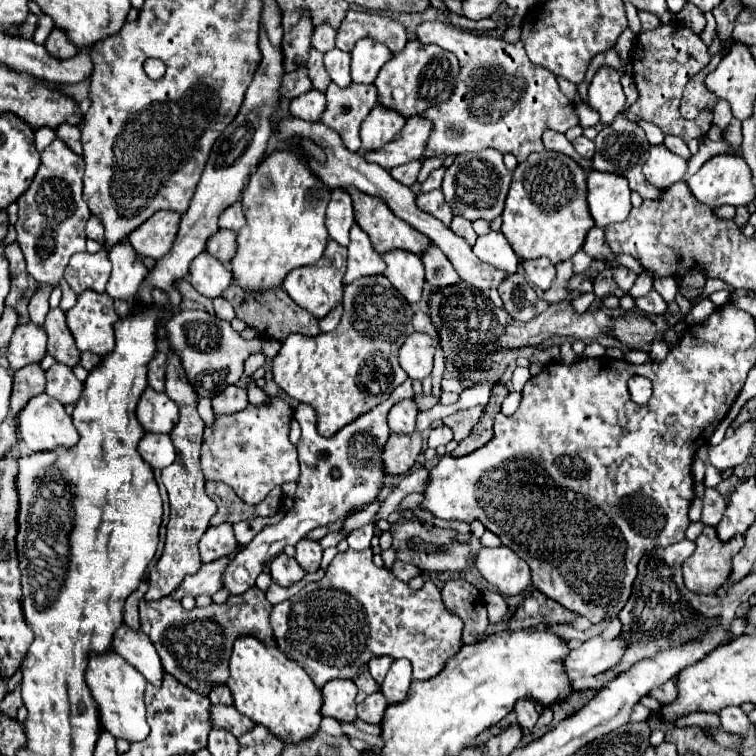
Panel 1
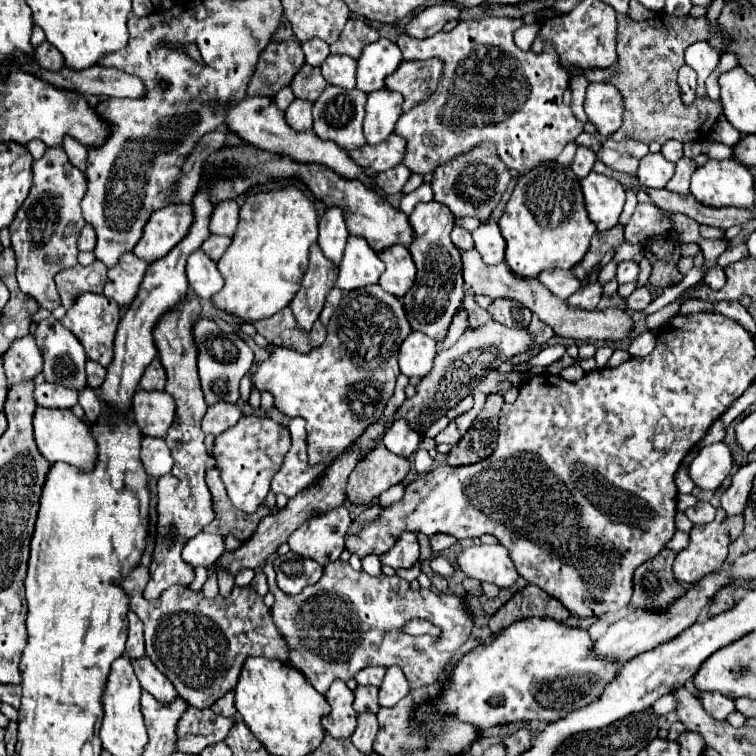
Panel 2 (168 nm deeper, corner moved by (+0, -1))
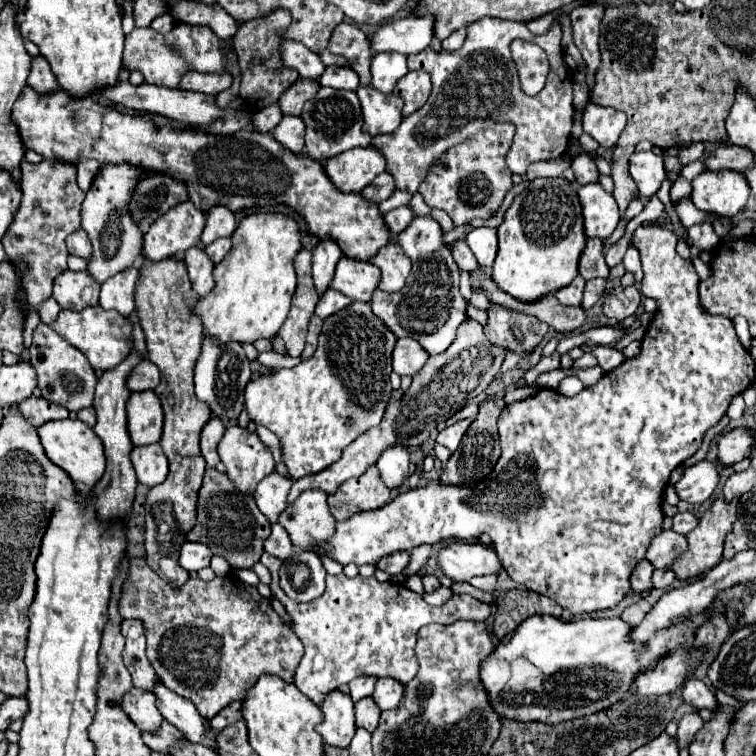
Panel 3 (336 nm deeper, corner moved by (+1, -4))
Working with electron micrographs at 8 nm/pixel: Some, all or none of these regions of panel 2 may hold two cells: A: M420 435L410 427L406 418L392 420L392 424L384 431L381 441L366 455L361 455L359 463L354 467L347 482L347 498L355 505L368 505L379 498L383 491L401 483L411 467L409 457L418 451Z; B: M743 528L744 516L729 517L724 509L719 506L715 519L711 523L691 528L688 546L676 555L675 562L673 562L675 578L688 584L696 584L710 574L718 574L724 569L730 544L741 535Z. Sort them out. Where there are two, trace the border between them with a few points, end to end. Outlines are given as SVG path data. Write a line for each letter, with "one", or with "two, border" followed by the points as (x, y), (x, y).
A: two, border (381, 440), (388, 450), (407, 458)
B: one

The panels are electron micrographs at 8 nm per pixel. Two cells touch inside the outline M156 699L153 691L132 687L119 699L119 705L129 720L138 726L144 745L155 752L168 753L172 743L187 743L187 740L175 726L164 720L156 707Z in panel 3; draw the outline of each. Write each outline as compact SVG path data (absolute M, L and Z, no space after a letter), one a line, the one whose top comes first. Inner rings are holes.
M132 687L119 699L119 705L141 732L151 733L164 720L156 707L156 699L153 691Z
M163 720L160 726L157 726L157 729L151 733L141 732L141 738L144 745L148 746L150 750L163 753L168 753L171 744L176 741L187 743L186 738L183 738L183 734L179 733L175 726L170 725L167 720Z

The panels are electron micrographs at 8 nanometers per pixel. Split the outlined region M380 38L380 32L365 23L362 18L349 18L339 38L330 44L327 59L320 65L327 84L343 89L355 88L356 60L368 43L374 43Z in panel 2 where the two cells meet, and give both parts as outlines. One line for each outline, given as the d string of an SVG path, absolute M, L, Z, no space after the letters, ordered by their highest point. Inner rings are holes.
M349 18L339 38L330 44L330 54L345 55L357 60L368 43L374 43L380 38L380 32L362 18Z
M329 54L320 65L323 78L328 85L353 89L356 87L357 62L345 55Z

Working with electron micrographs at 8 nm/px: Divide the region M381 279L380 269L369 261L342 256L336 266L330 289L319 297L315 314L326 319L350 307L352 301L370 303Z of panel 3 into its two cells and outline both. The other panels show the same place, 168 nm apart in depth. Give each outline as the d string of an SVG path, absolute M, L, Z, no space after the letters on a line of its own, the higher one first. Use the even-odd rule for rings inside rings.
M343 255L330 287L350 300L370 303L380 279L380 269L371 262L352 260Z
M332 288L328 289L321 297L319 297L316 304L315 314L319 318L326 319L332 314L336 314L339 310L345 310L346 307L350 307L353 300L344 296L344 294L338 293Z

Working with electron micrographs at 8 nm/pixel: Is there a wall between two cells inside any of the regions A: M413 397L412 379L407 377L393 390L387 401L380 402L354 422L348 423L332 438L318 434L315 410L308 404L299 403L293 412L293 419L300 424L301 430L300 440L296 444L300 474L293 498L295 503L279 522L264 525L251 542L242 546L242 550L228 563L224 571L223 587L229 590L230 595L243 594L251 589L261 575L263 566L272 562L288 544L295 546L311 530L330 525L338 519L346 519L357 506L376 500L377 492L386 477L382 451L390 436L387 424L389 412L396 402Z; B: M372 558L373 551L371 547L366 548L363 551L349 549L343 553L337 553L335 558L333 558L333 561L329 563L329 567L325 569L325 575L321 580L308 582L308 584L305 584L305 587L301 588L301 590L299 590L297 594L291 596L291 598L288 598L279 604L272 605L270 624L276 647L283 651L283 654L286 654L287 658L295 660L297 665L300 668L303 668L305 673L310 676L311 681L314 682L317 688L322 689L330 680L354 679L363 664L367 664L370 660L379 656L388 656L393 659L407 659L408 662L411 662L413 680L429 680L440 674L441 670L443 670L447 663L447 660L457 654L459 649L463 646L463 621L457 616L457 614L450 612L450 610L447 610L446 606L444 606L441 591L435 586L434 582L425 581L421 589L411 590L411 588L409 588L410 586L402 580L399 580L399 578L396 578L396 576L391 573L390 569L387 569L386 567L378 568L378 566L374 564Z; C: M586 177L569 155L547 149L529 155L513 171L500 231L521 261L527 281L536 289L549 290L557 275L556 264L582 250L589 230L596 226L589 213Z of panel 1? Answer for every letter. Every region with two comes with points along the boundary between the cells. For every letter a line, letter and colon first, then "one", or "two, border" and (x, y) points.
A: one
B: one
C: two, border (521, 262), (524, 259), (544, 256), (555, 265)

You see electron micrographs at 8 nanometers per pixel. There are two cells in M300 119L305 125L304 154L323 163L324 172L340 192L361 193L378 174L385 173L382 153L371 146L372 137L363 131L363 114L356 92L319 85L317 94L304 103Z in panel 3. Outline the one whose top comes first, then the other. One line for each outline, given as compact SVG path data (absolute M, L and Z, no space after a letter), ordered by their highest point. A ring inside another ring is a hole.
M319 85L317 94L304 103L300 119L305 125L304 154L312 160L325 163L346 150L371 146L372 137L363 131L362 108L356 92Z
M373 146L357 147L323 163L324 172L340 192L361 193L378 174L385 173L382 153Z

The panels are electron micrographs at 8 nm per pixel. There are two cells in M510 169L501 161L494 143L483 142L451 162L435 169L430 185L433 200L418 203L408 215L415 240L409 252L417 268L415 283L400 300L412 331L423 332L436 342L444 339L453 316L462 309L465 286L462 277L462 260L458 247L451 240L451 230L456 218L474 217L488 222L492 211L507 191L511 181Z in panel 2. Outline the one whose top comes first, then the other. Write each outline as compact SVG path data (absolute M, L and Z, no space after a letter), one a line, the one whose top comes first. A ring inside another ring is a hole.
M483 142L467 153L451 159L451 162L435 169L430 185L433 200L447 205L455 218L474 217L488 222L492 211L507 191L511 181L510 169L501 161L494 143Z
M434 200L418 203L408 218L415 234L413 244L408 248L417 268L417 276L409 292L400 300L411 330L423 332L438 342L447 334L453 316L461 311L465 292L461 255L450 236L456 218L447 205Z

